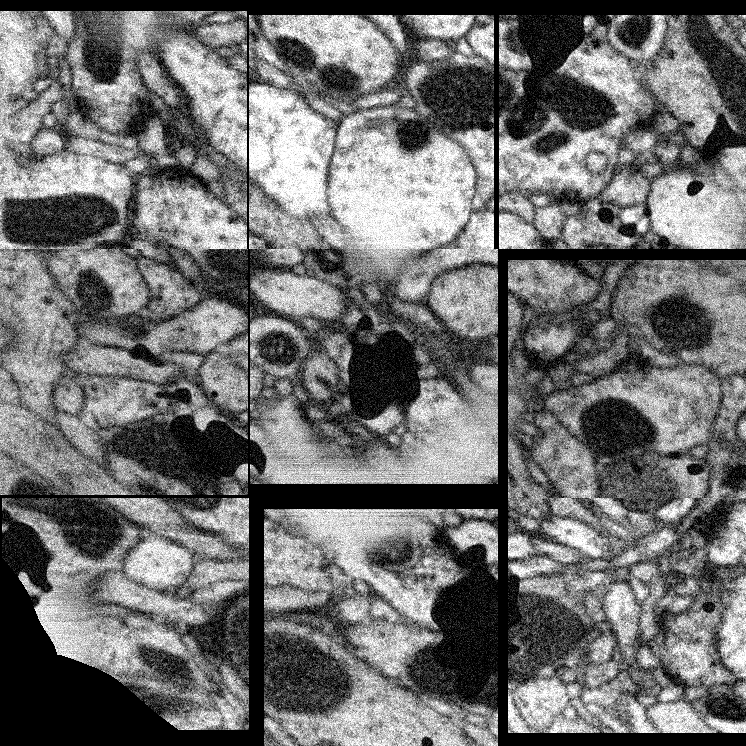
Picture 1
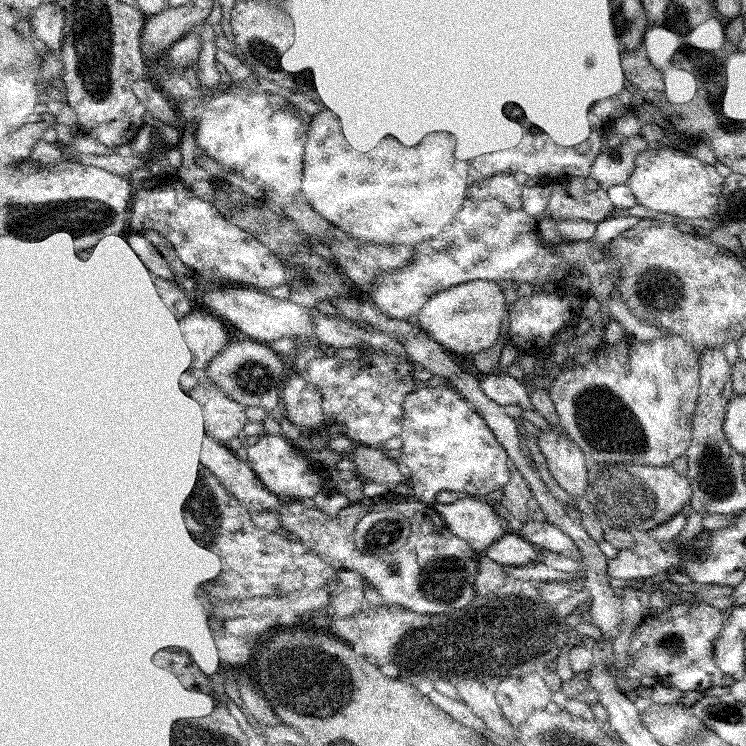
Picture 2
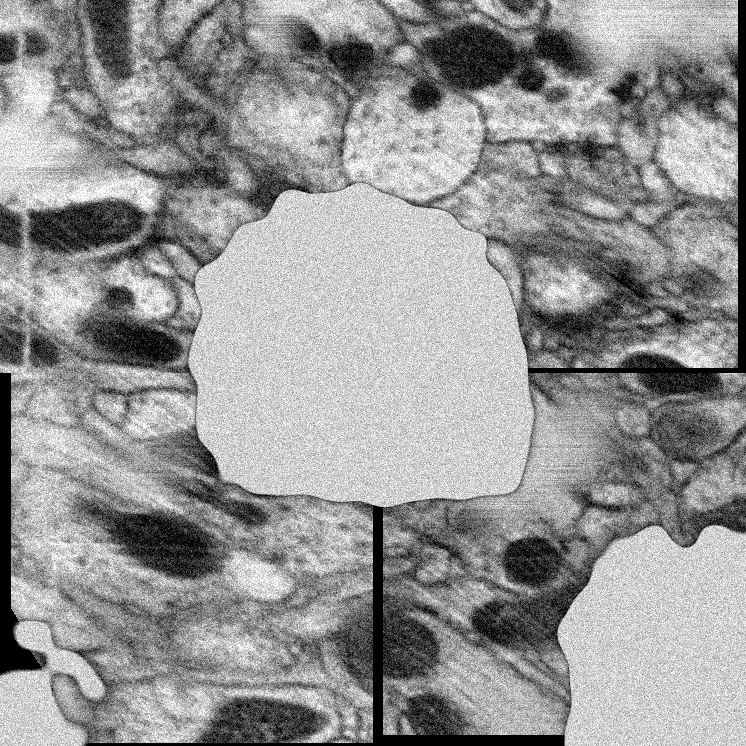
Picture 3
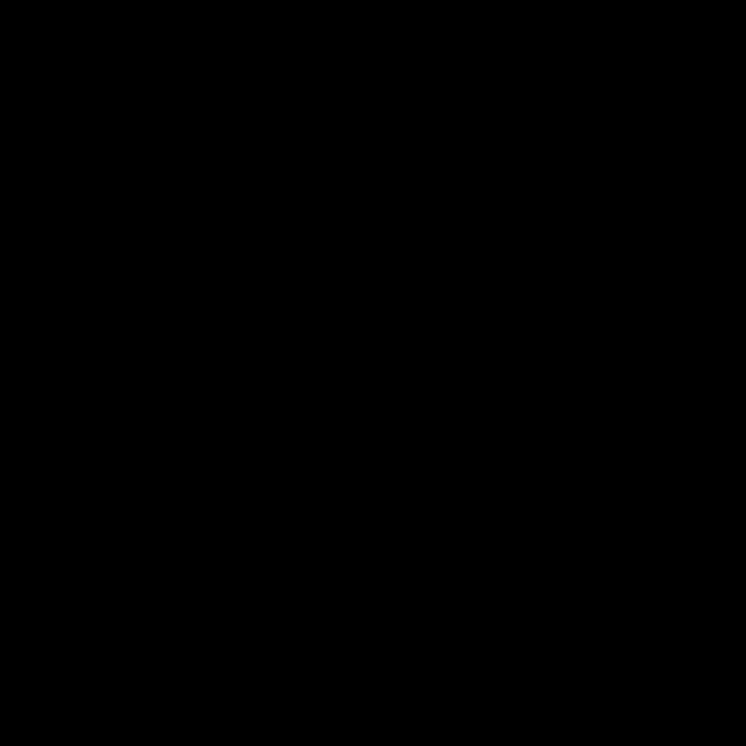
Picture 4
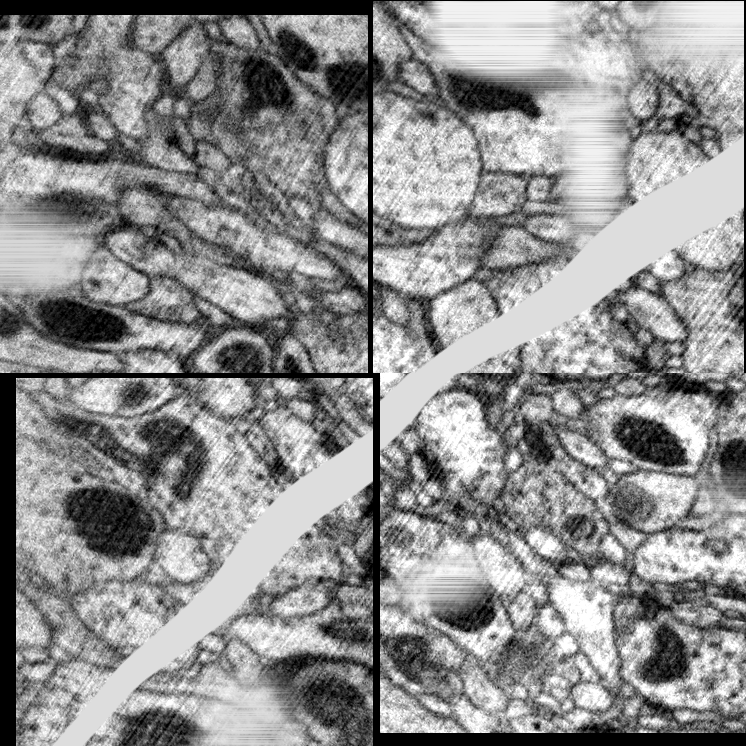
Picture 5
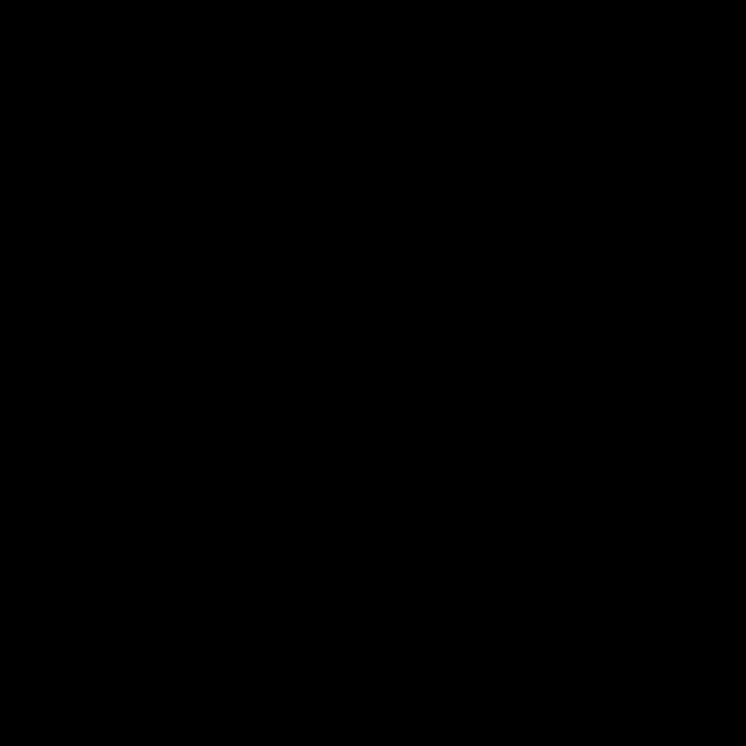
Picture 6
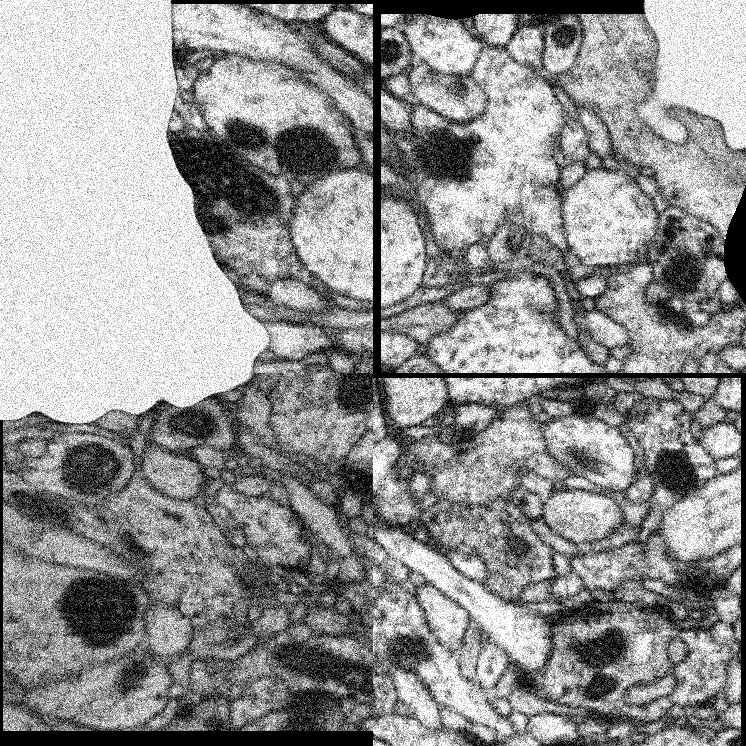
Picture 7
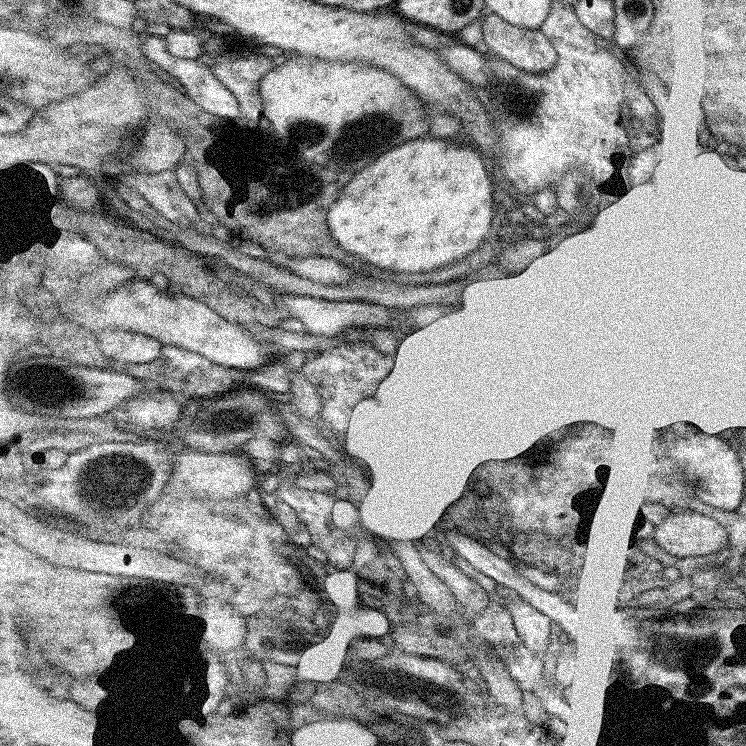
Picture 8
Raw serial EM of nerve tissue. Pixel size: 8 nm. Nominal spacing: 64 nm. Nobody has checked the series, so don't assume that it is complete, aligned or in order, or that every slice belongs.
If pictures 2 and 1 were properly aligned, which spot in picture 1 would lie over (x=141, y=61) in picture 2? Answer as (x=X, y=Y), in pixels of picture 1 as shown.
(x=154, y=42)

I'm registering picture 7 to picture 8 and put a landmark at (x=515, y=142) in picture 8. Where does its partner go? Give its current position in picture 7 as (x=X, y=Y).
(x=446, y=198)

